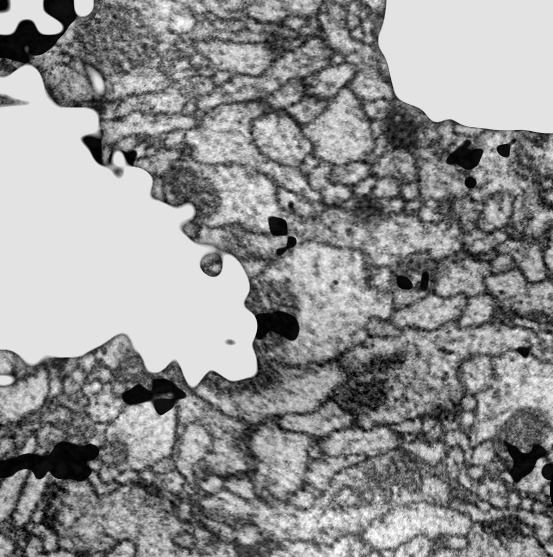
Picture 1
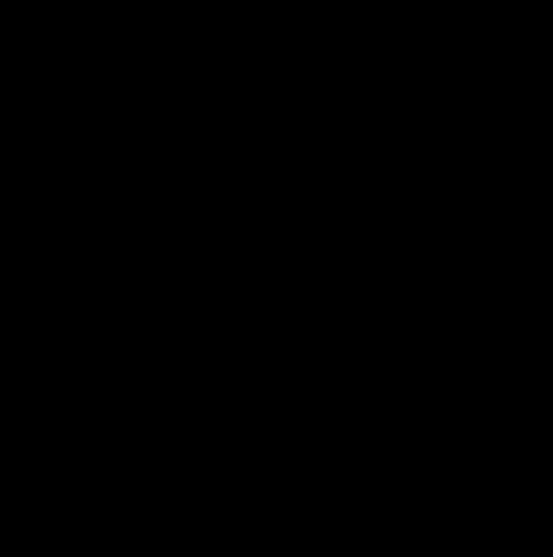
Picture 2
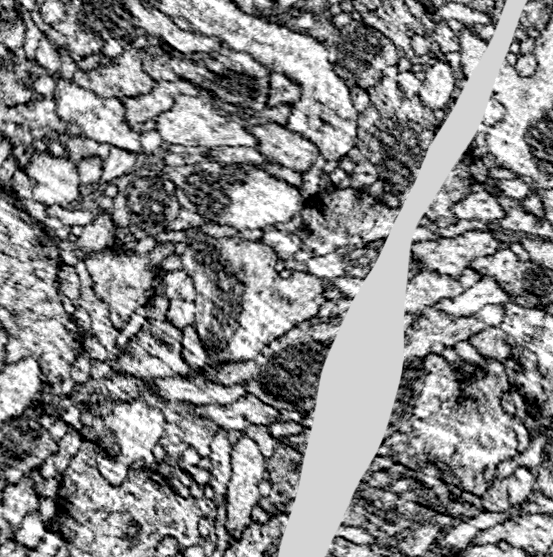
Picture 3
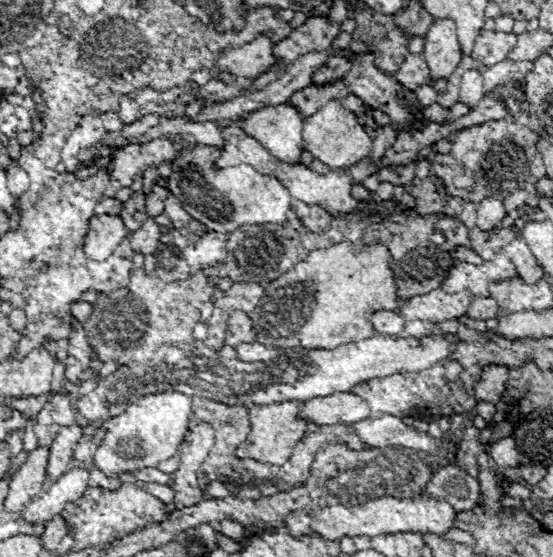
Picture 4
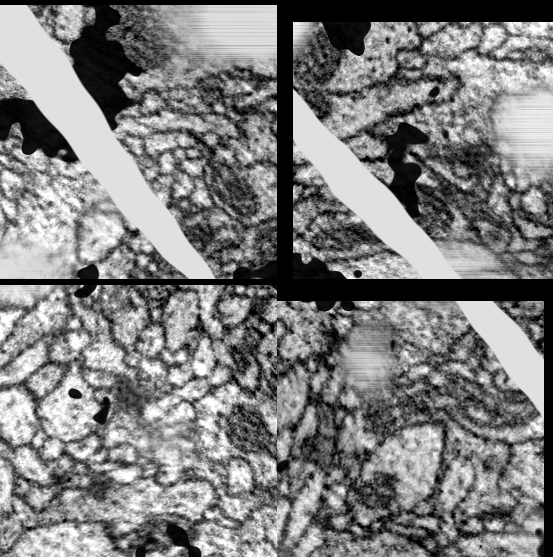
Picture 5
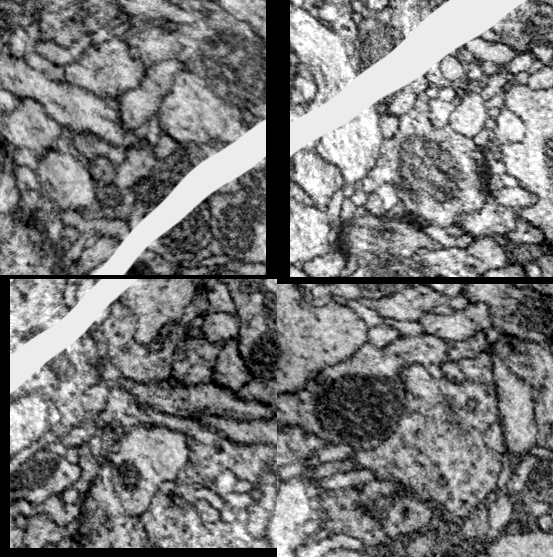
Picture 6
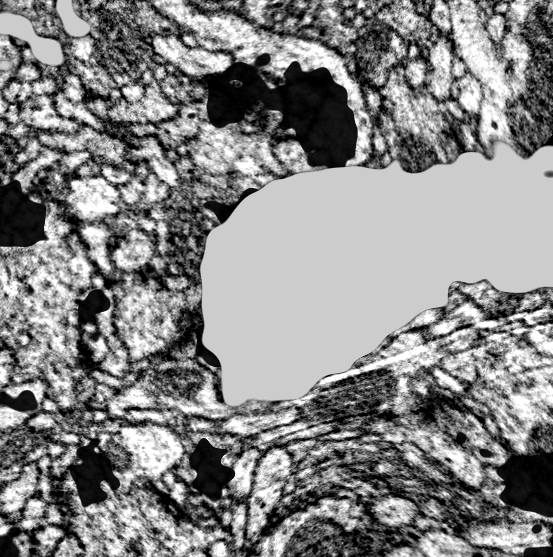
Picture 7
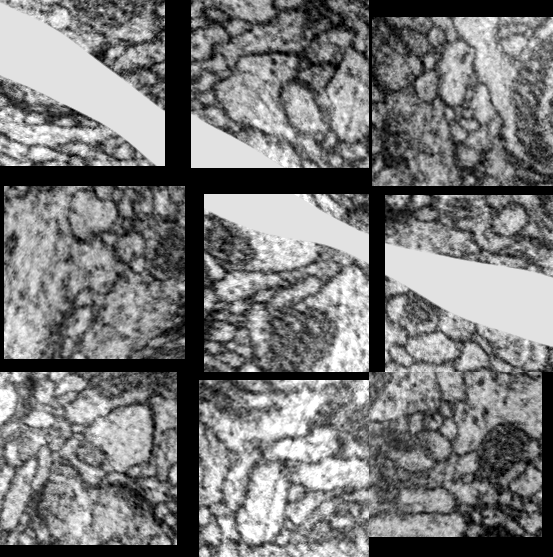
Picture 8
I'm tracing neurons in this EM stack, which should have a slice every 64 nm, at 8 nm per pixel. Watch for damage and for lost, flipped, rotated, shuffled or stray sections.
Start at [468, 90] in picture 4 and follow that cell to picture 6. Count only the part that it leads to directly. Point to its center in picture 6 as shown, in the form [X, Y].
[509, 128]

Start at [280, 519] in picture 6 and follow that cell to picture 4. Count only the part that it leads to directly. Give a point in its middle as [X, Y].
[275, 429]

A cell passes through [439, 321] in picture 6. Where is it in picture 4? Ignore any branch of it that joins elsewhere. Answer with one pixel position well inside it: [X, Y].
[483, 309]

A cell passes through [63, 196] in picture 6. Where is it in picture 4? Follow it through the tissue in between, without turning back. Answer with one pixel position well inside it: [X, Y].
[106, 233]

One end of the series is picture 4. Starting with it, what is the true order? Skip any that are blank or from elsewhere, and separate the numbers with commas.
4, 5, 1, 8, 7, 3, 6

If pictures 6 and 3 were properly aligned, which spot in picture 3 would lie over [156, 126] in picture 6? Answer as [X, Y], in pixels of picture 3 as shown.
[146, 129]

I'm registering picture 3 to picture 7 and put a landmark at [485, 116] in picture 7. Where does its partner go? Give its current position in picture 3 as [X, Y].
[499, 127]

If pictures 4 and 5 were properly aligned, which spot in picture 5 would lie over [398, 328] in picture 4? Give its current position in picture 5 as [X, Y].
[421, 66]

